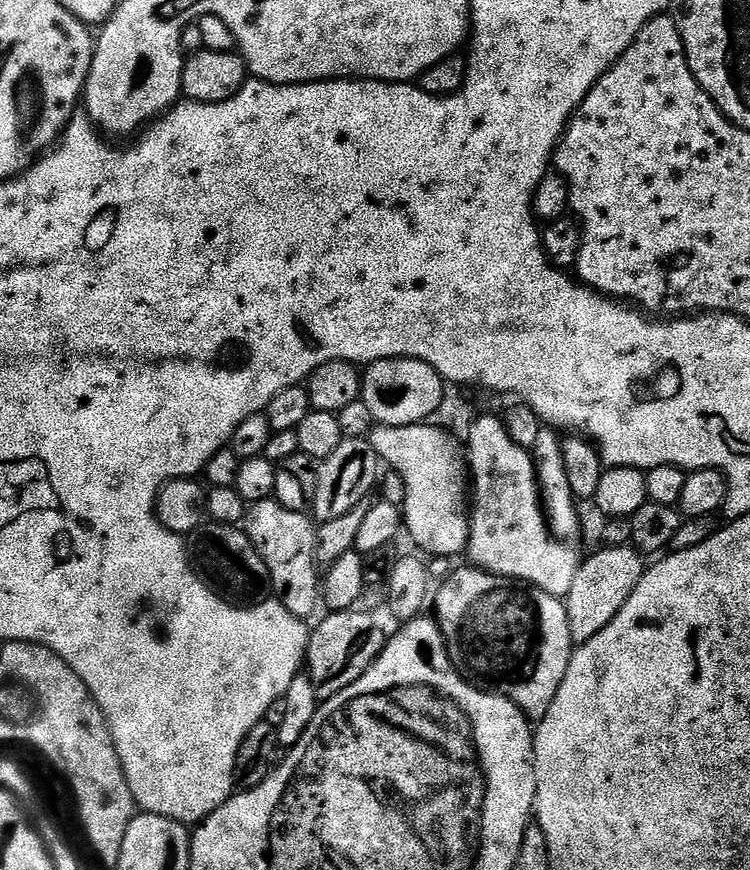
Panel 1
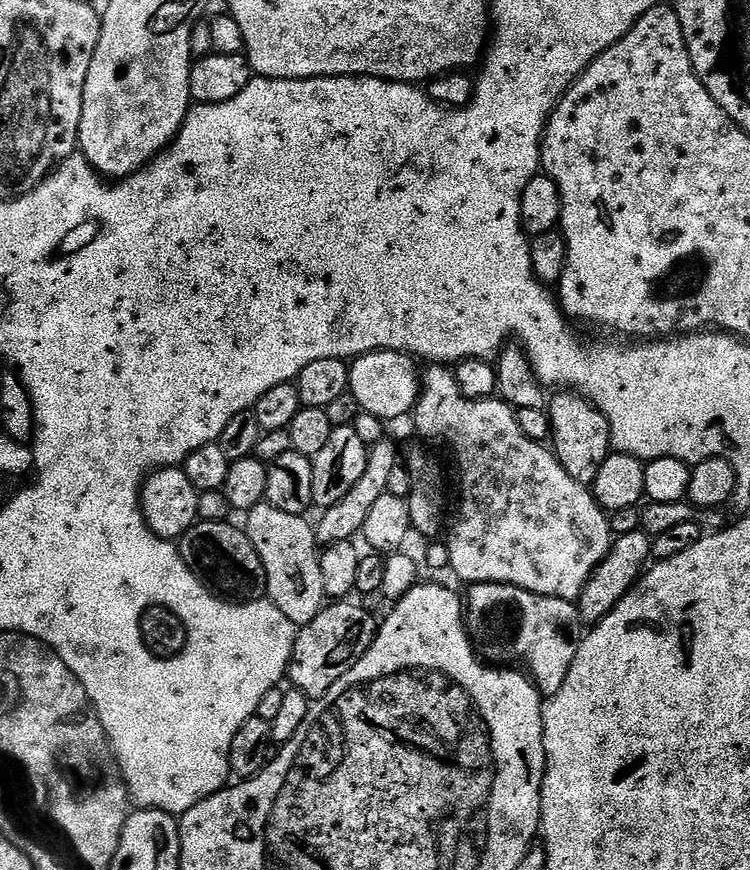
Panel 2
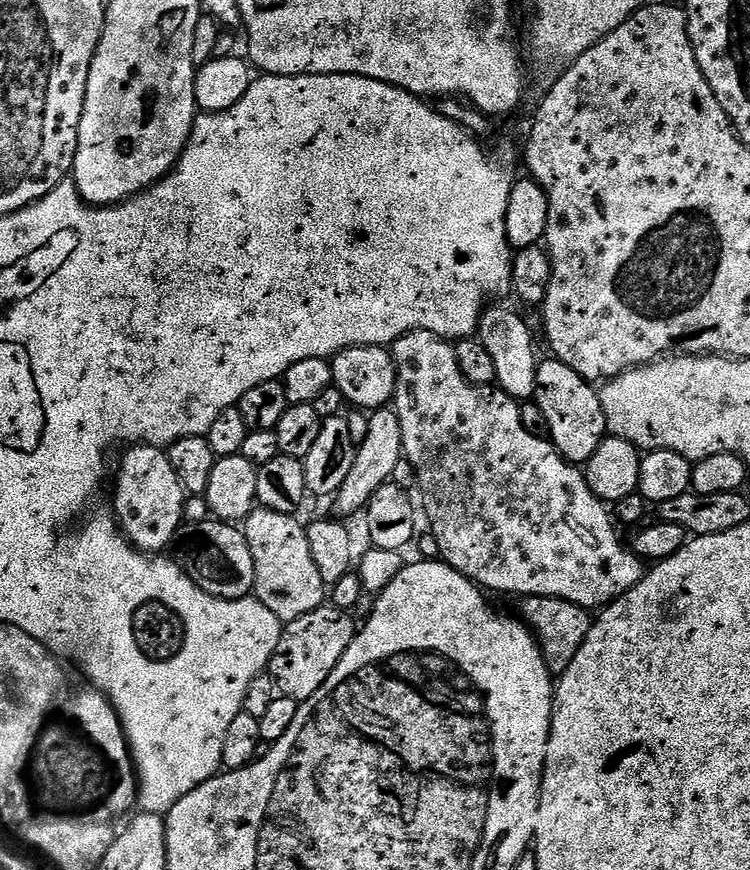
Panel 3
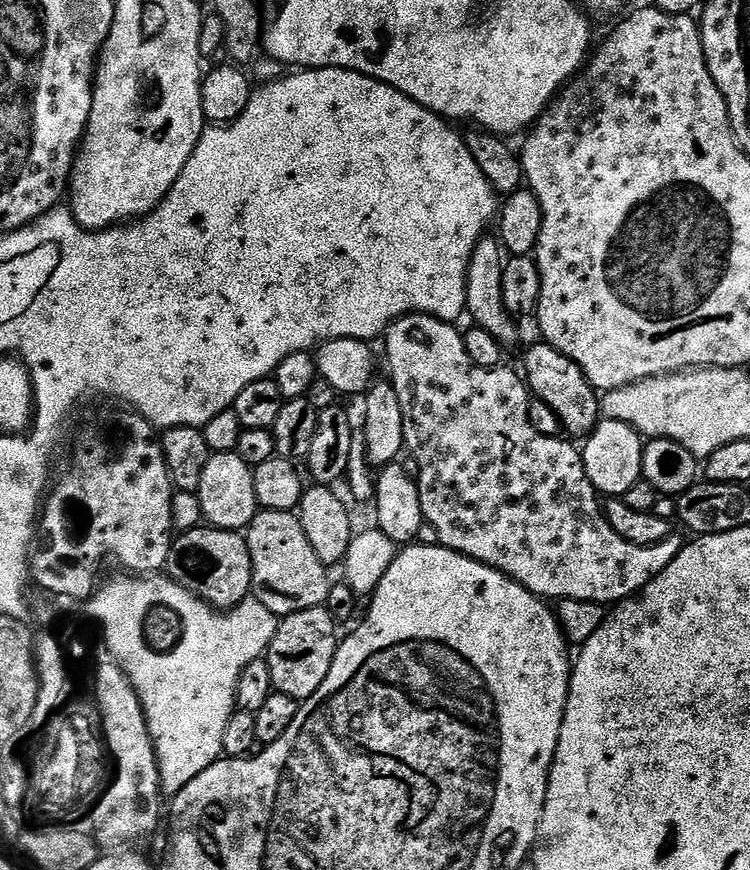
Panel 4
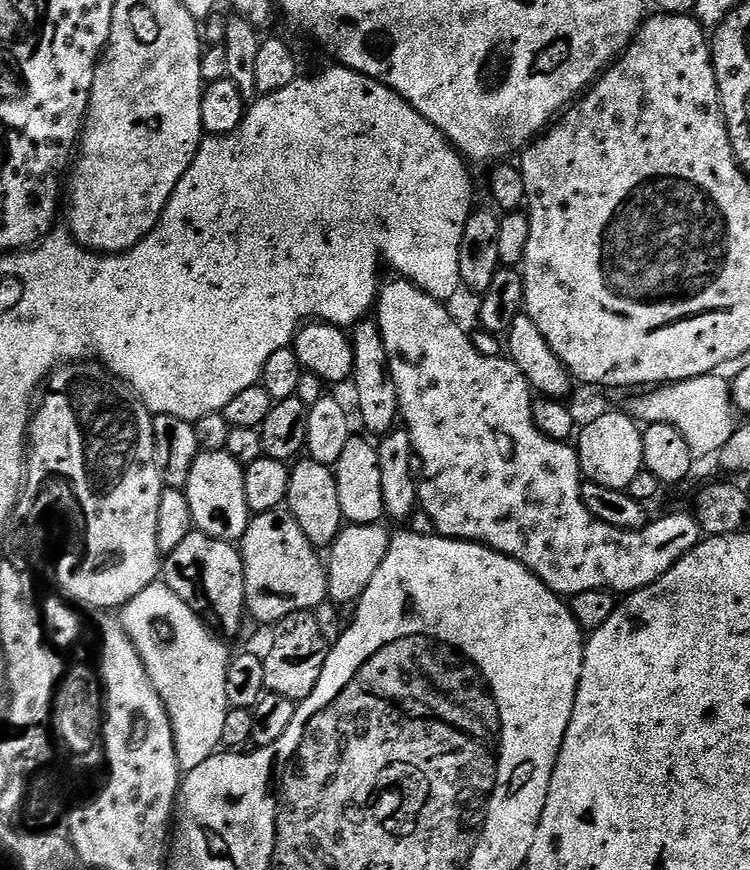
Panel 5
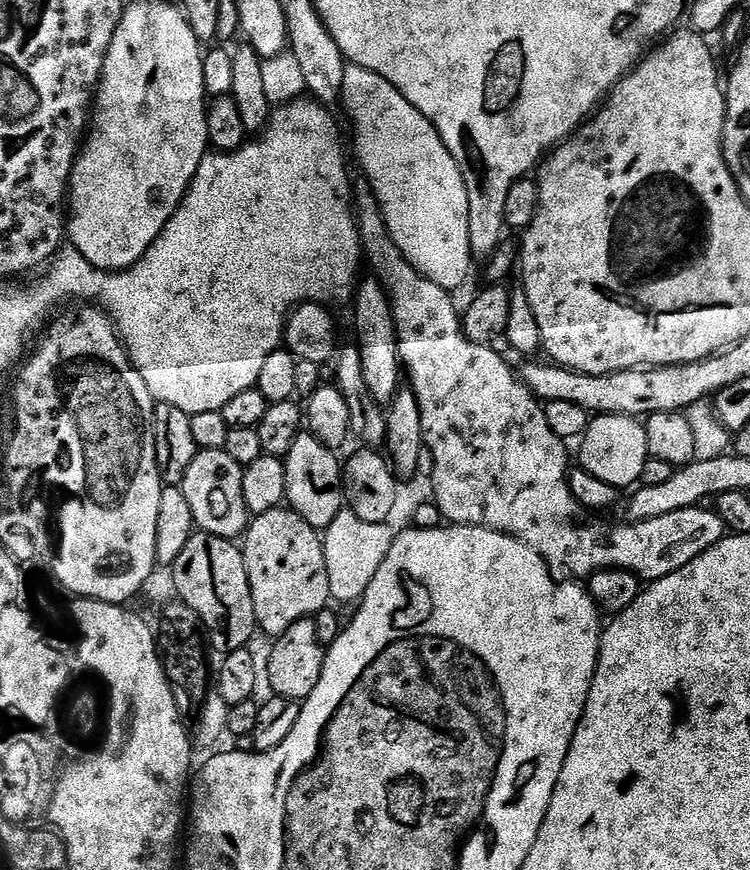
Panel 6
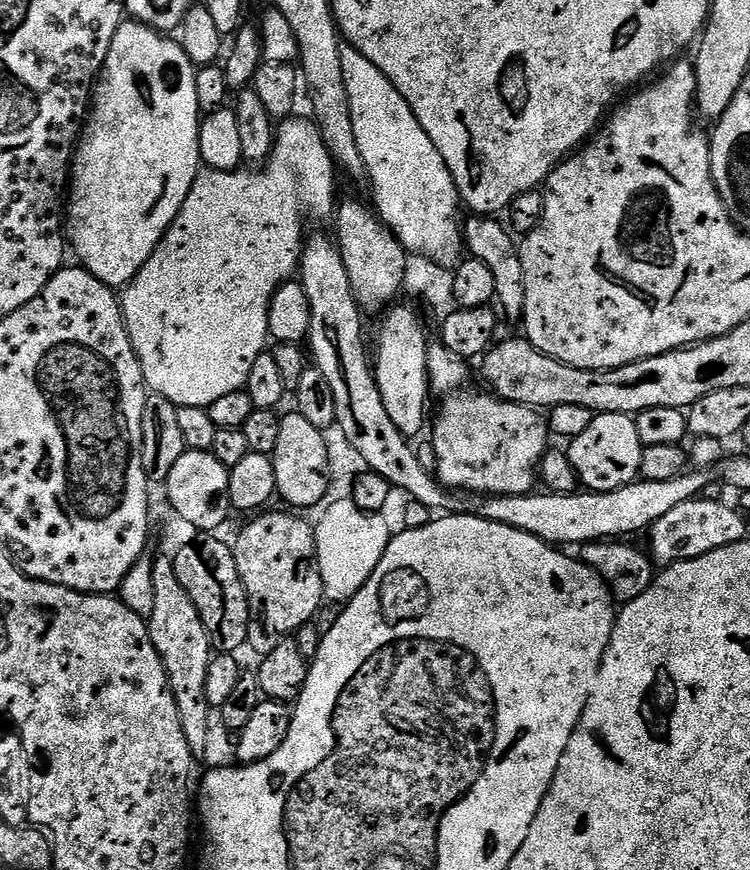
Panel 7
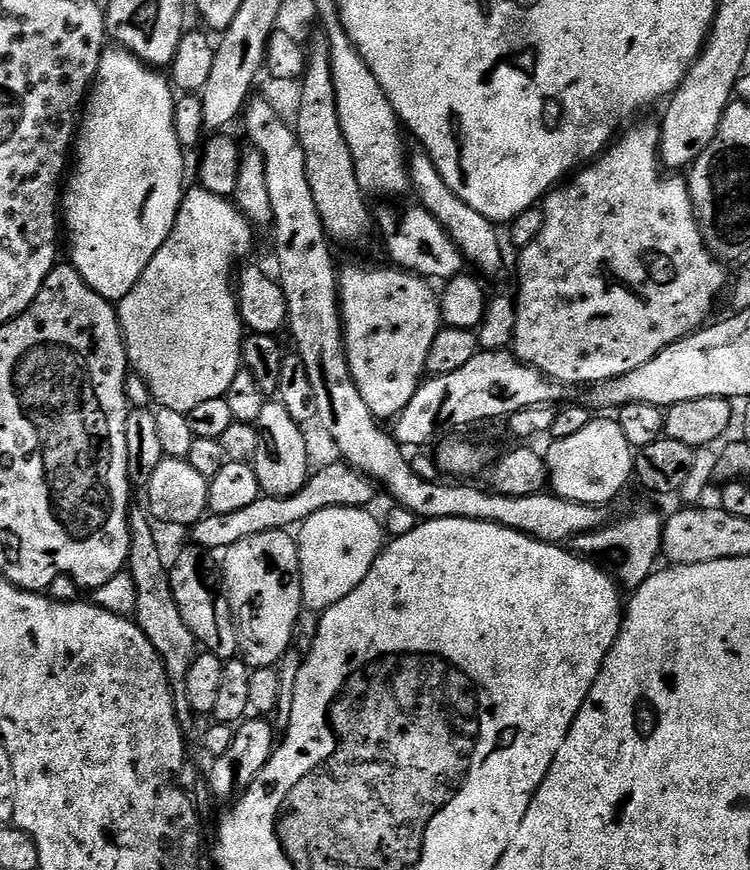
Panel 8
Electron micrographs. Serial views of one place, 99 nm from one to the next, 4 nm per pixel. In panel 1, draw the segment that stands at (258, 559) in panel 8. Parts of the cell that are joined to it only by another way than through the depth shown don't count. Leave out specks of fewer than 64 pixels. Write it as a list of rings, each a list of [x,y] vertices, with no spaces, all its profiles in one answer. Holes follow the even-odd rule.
[[[273,498],[251,505],[242,527],[258,550],[262,562],[266,562],[266,570],[270,570],[271,595],[282,606],[286,606],[292,616],[308,618],[322,600],[322,576],[316,562],[317,525],[313,517],[303,512],[286,510],[286,506]]]

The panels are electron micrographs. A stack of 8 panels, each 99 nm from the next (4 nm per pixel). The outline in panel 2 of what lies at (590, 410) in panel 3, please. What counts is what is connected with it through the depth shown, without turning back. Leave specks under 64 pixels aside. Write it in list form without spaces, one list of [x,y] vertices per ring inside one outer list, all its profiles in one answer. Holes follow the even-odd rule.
[[[570,390],[559,391],[553,396],[555,397],[551,397],[548,402],[553,452],[570,478],[574,478],[579,484],[590,486],[612,452],[609,420],[588,400]]]

